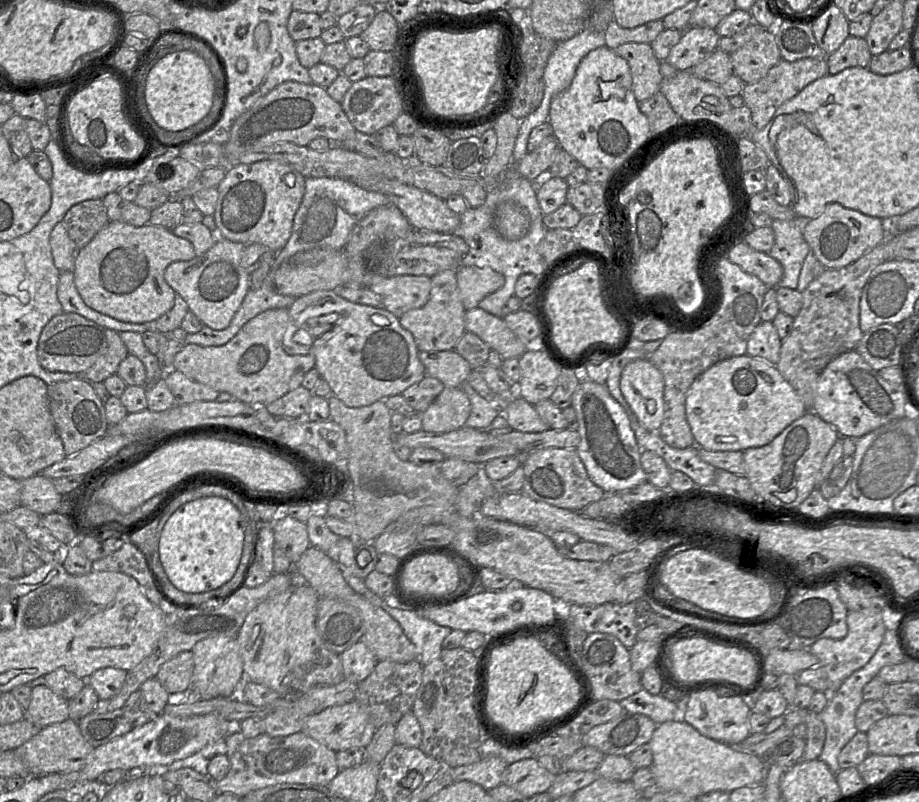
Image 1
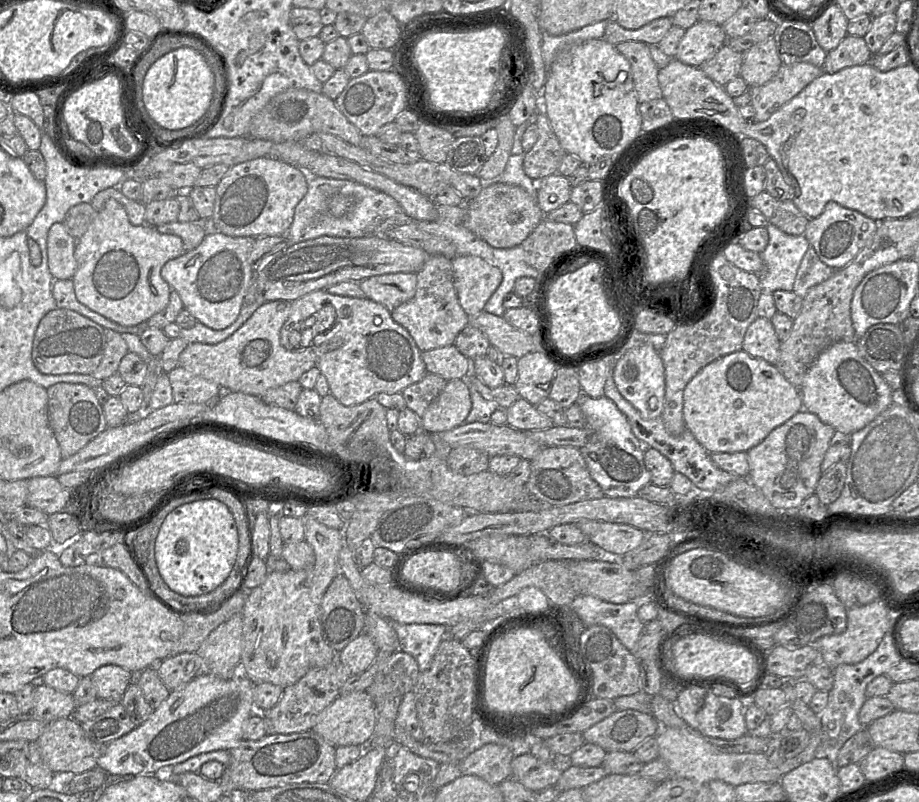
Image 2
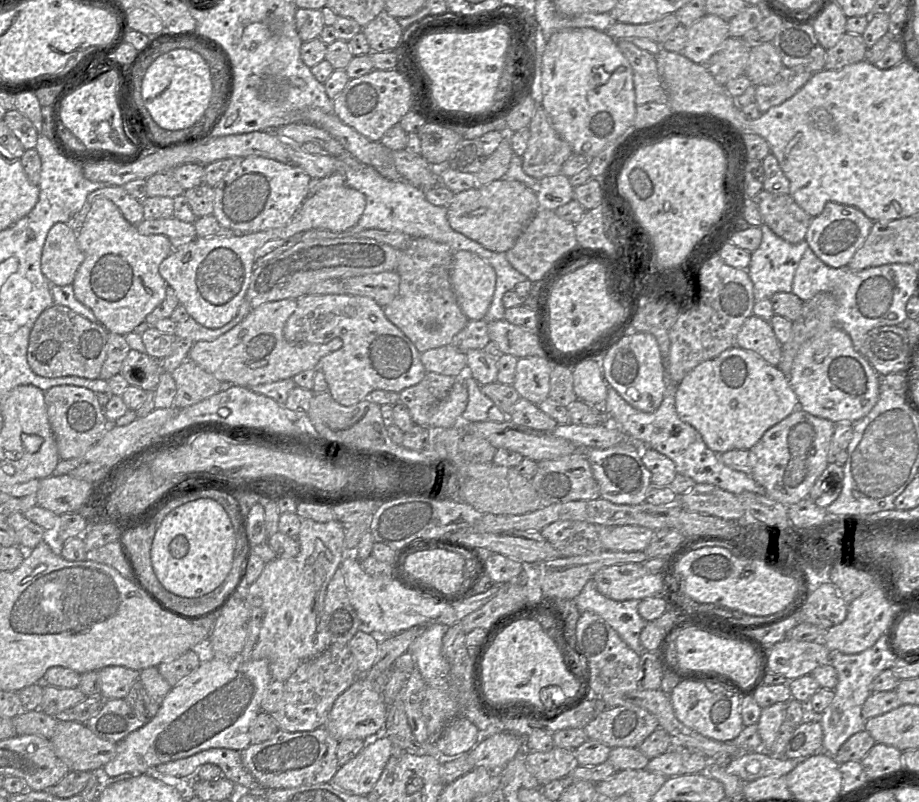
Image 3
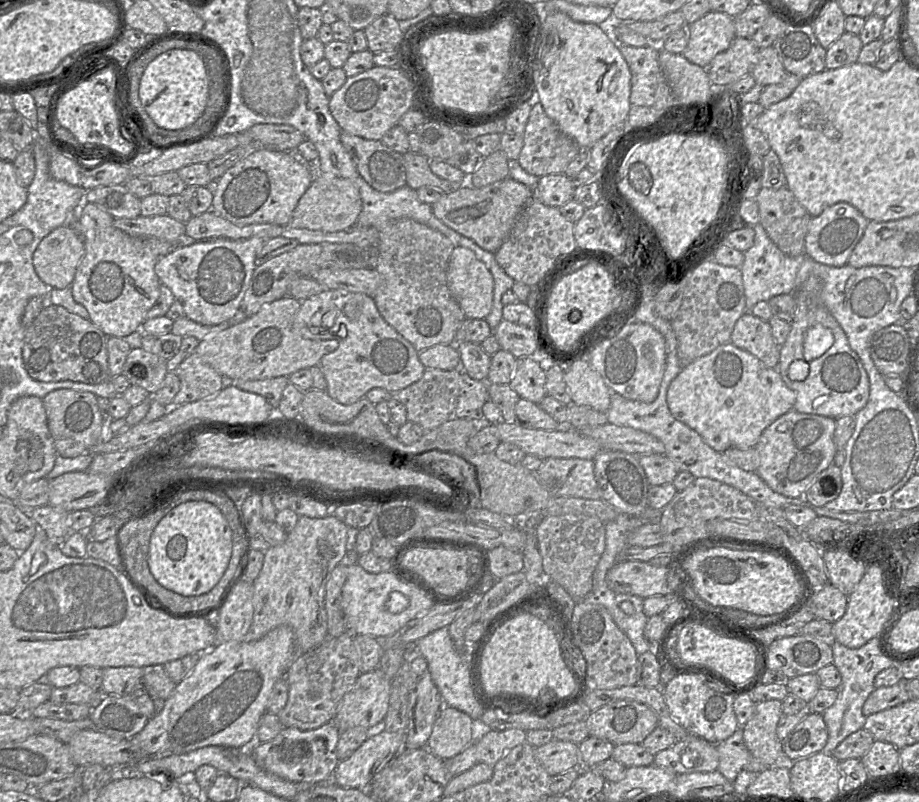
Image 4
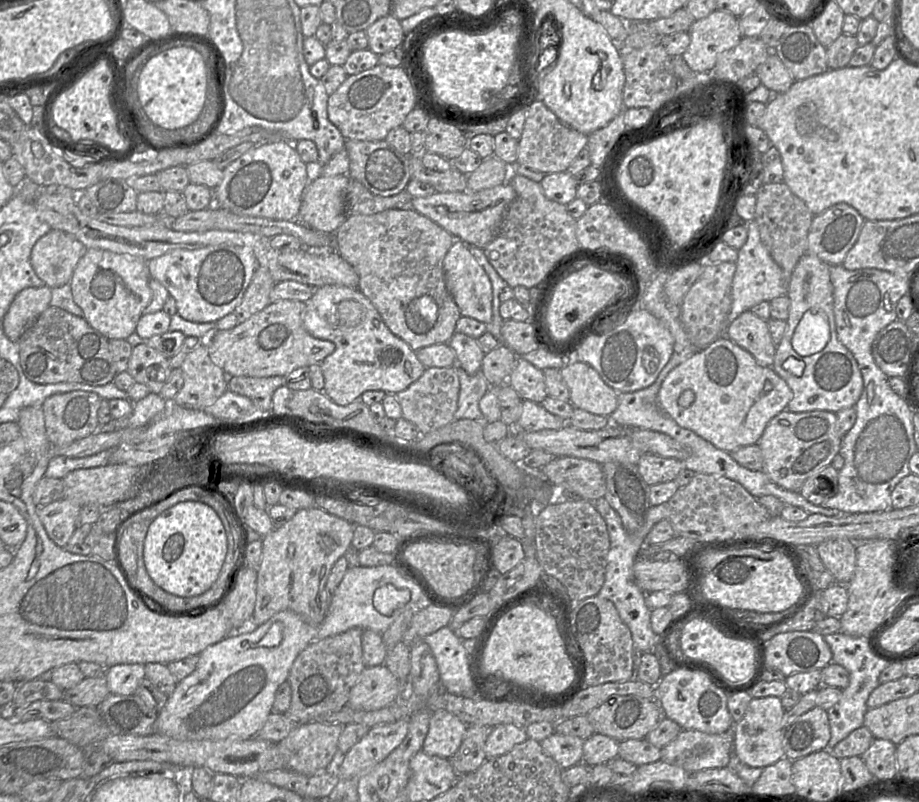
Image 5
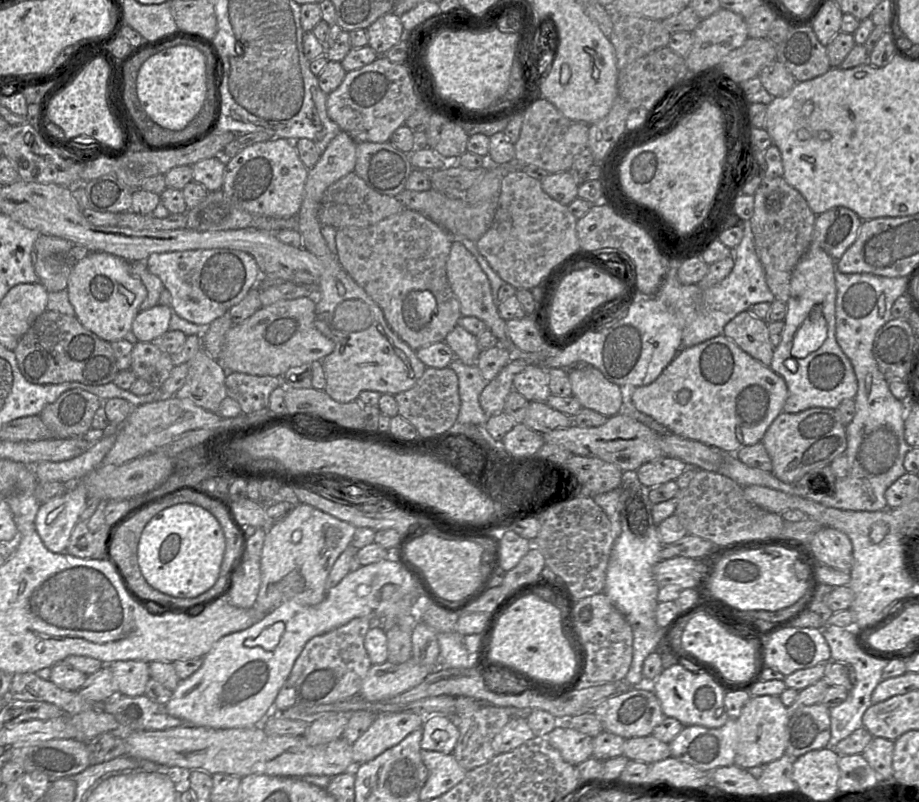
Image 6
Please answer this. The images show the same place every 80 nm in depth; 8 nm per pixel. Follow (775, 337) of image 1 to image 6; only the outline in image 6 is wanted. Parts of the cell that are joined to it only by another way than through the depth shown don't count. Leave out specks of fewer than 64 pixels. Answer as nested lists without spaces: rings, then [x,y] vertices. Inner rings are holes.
[[[743,311],[725,325],[723,335],[752,358],[770,366],[775,347],[770,341],[768,322],[765,319]]]

